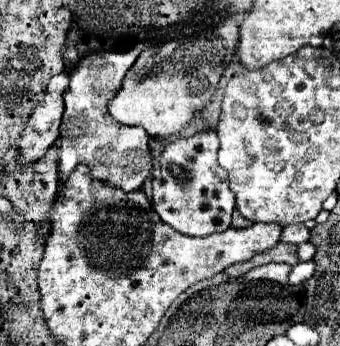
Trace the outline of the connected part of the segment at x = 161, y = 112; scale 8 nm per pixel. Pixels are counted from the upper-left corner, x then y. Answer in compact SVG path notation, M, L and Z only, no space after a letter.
M227 18L211 32L209 38L181 38L165 42L161 46L149 46L139 54L139 58L127 72L121 90L109 102L109 114L125 126L145 128L147 134L153 138L171 138L179 134L195 118L197 112L203 112L211 104L223 72L227 70L231 58L235 56L237 40L239 40L239 26L233 18Z

